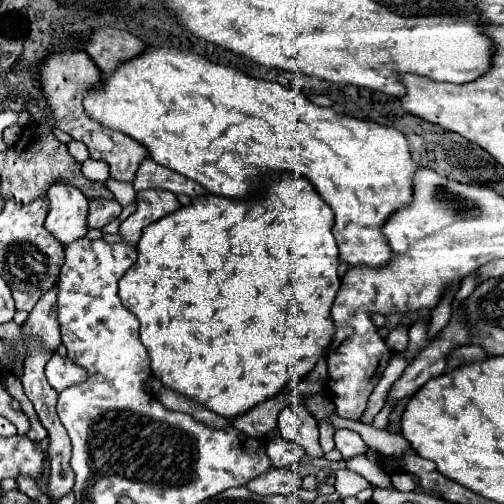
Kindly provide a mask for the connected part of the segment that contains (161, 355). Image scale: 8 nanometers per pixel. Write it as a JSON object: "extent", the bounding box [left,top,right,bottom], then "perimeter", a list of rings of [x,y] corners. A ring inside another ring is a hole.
{"extent":[118,174,340,420],"perimeter":[[[276,174],[274,180],[268,178],[264,190],[256,194],[254,200],[230,200],[230,198],[208,194],[206,198],[196,198],[188,206],[182,206],[178,212],[160,218],[156,224],[146,226],[138,242],[138,260],[120,278],[118,296],[124,308],[132,310],[132,314],[136,314],[136,318],[140,320],[140,342],[148,350],[152,362],[152,374],[166,388],[190,400],[196,400],[200,406],[228,420],[234,420],[246,414],[248,410],[252,410],[256,404],[276,396],[282,390],[282,386],[296,384],[302,378],[306,378],[314,370],[316,362],[326,356],[336,330],[330,320],[330,308],[340,288],[340,280],[338,280],[338,246],[330,232],[332,224],[334,224],[334,212],[318,196],[318,192],[308,180],[302,180],[294,174]]]}

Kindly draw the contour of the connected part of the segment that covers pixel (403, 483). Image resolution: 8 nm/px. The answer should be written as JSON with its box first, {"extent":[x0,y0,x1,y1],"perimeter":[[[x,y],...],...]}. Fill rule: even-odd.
{"extent":[390,474,418,492],"perimeter":[[[392,474],[390,480],[392,480],[394,488],[400,492],[414,492],[418,488],[418,484],[408,474]]]}

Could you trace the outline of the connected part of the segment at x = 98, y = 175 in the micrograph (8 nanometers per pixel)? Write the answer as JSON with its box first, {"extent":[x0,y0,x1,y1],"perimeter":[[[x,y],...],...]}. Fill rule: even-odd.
{"extent":[82,160,108,182],"perimeter":[[[86,160],[82,164],[82,172],[90,178],[90,180],[98,180],[98,182],[106,182],[108,180],[108,164],[106,162],[98,162],[98,160]]]}

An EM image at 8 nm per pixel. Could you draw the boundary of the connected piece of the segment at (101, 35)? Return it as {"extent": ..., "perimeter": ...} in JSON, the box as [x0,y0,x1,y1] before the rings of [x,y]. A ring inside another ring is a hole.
{"extent":[86,28,146,76],"perimeter":[[[98,28],[86,46],[86,52],[104,76],[110,76],[116,66],[132,60],[134,56],[140,56],[144,50],[146,44],[140,38],[114,28]]]}

